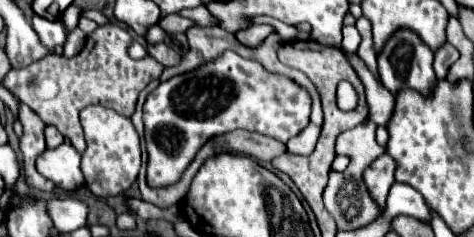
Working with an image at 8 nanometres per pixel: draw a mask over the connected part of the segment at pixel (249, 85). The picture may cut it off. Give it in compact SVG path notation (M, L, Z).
M224 51L218 59L200 65L198 69L176 75L170 81L160 83L144 103L144 139L148 151L146 181L150 187L170 187L180 181L186 167L194 161L198 149L212 137L224 135L234 129L256 131L286 143L296 137L310 123L312 99L304 87L290 81L288 77L266 71L258 61L244 59L234 51Z

